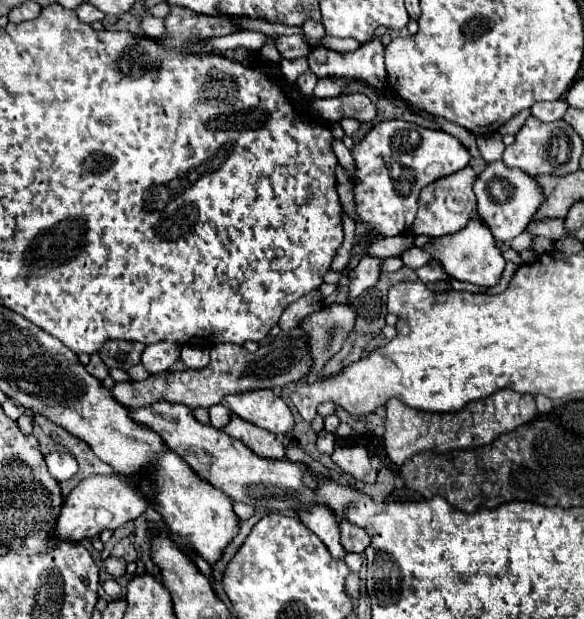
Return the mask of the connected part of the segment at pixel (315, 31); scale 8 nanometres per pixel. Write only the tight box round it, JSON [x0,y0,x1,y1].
[302,21,326,47]

